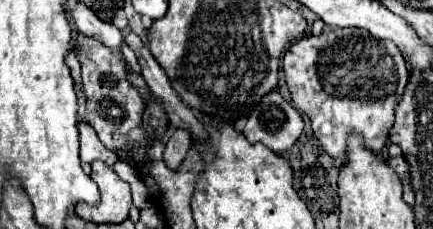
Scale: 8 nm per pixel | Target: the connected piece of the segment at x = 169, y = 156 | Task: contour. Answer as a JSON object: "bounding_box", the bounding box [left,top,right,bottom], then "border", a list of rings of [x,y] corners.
{"bounding_box":[163,129,191,171],"border":[[[177,129],[171,135],[171,139],[167,141],[165,151],[163,151],[163,161],[167,163],[167,167],[171,171],[179,169],[179,165],[183,163],[189,147],[191,147],[191,135],[187,131],[183,131],[183,129]]]}

